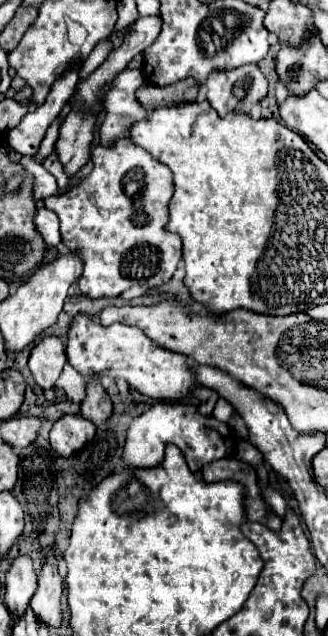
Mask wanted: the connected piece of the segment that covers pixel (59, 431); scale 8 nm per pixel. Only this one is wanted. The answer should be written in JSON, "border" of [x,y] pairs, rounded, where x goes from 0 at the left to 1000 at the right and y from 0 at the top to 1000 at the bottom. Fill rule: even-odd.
{"border":[[[189,653],[152,678],[152,700],[177,715],[220,719],[287,690],[287,681],[293,668],[250,653]]]}

